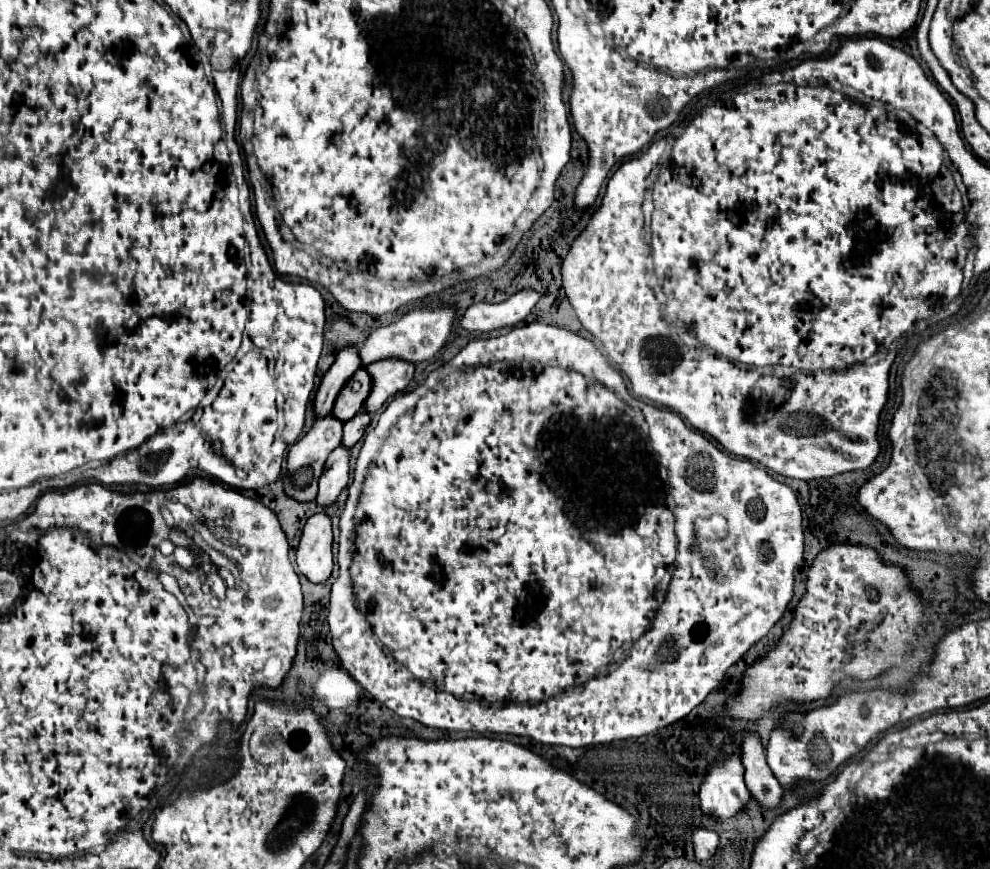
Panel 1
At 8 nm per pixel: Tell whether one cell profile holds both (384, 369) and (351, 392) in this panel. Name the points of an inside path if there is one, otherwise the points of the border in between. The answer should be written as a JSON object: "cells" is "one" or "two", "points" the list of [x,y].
{"cells":"two","points":[[363,410],[367,396],[370,395],[373,387],[372,376],[369,374],[369,371],[366,371],[366,368]]}

